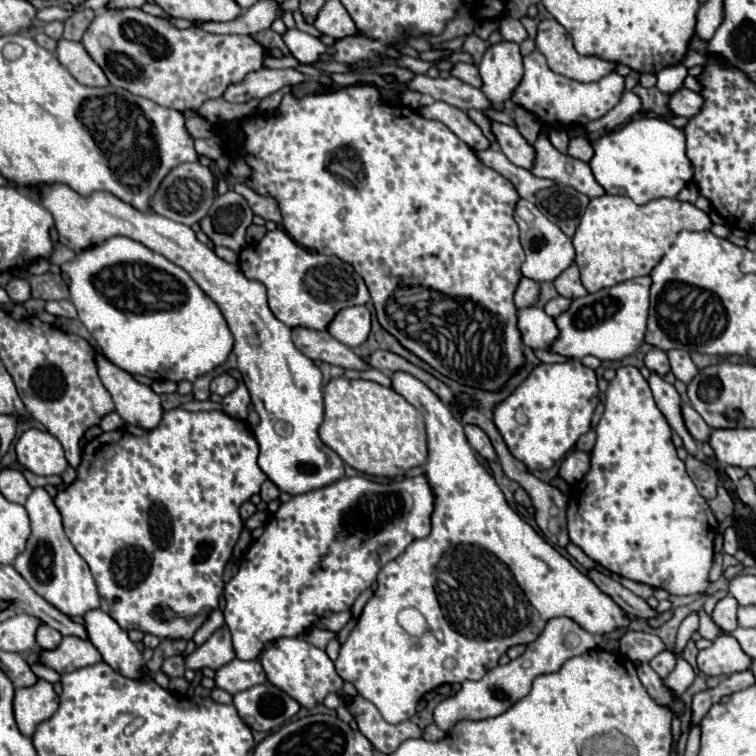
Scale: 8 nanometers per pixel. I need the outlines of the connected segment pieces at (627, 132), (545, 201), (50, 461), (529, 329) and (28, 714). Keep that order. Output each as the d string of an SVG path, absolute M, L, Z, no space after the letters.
M635 118L597 140L589 140L595 154L589 168L605 194L629 196L635 204L655 198L675 198L693 178L693 168L685 154L685 134L659 118Z
M555 184L551 188L539 190L535 194L535 204L553 224L557 224L571 238L579 226L581 216L585 214L589 198L571 186Z
M37 428L27 430L19 438L15 450L19 462L37 476L63 474L69 468L61 442L49 432L41 432Z
M529 306L517 310L517 326L523 338L523 344L535 350L547 350L549 344L559 336L559 330L551 316L543 308Z
M37 678L37 682L29 688L17 688L13 710L19 730L25 736L33 736L37 724L49 720L59 708L59 696L53 690L53 684Z

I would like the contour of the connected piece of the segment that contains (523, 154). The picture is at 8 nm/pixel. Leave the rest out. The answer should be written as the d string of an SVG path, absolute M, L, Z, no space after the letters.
M493 122L493 134L501 146L501 152L515 164L525 170L533 168L533 146L521 136L515 126Z

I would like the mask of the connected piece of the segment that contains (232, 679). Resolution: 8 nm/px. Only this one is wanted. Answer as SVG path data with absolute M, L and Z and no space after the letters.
M231 660L229 664L225 664L223 668L217 670L215 676L215 684L223 690L227 690L231 696L237 692L243 692L251 686L257 684L265 684L267 676L265 670L261 668L259 660Z

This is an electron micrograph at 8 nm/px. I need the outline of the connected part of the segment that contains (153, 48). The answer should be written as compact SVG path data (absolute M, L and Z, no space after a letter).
M117 8L97 14L89 24L89 28L85 30L81 44L85 46L89 56L97 62L97 66L105 72L109 84L125 88L135 96L149 98L159 106L173 110L185 110L185 108L197 110L205 100L219 98L231 82L241 82L249 72L259 70L265 58L265 50L249 36L235 36L235 34L217 36L207 34L199 28L177 30L165 18L145 14L139 8Z

